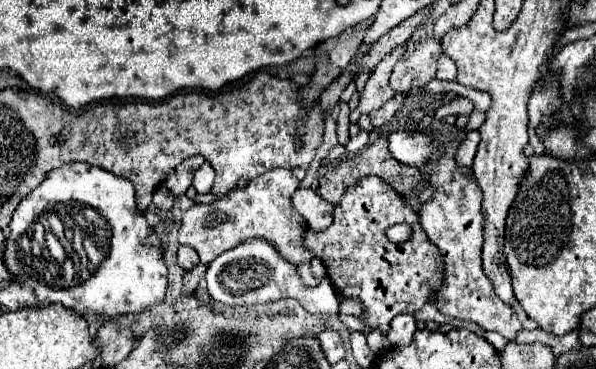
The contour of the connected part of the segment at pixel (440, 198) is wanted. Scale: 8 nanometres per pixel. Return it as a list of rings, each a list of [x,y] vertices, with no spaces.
[[[474,110],[468,118],[466,128],[446,142],[446,148],[438,156],[434,172],[428,178],[428,184],[434,188],[434,194],[428,202],[422,204],[418,216],[430,242],[440,248],[440,254],[444,258],[446,282],[436,294],[438,310],[458,320],[472,320],[484,330],[494,330],[500,332],[504,338],[514,340],[522,324],[516,312],[494,294],[490,280],[482,272],[482,212],[480,212],[482,192],[478,190],[478,182],[474,182],[472,170],[462,168],[456,162],[456,152],[462,142],[462,134],[480,128],[482,122],[484,122],[484,112]]]

